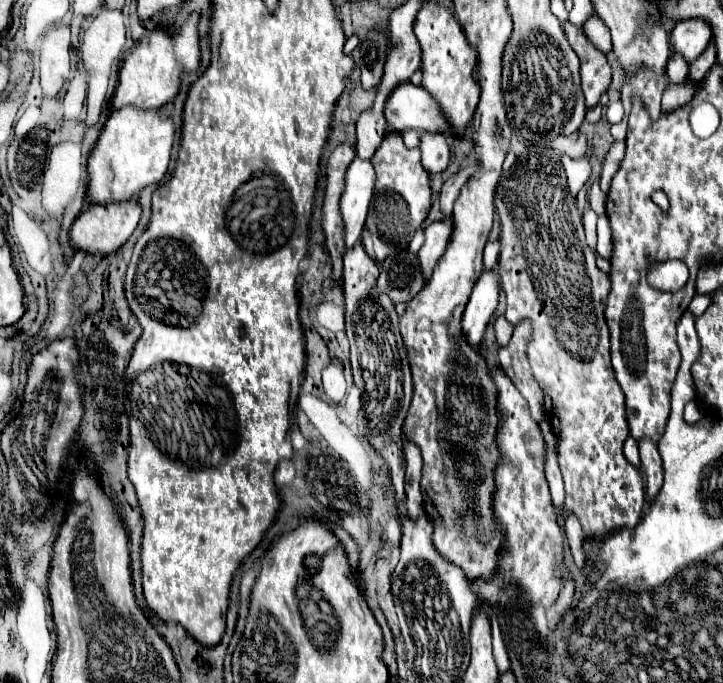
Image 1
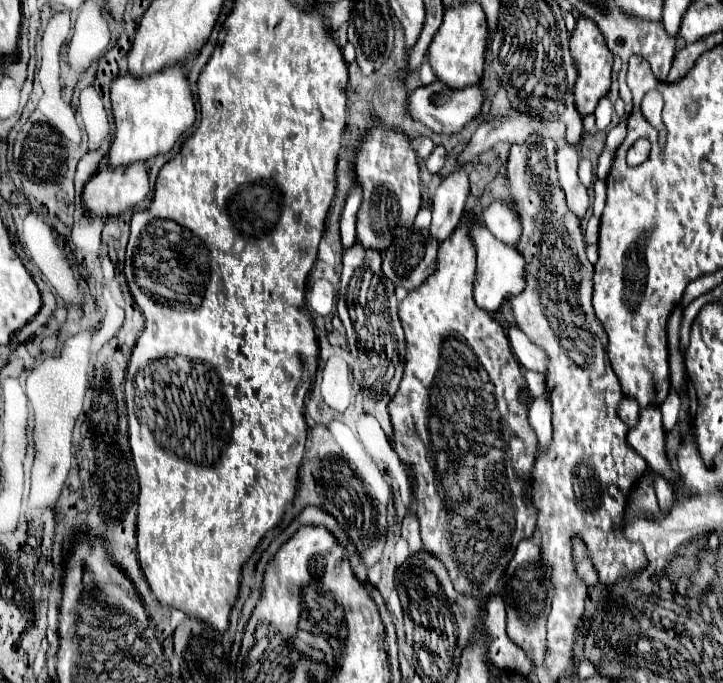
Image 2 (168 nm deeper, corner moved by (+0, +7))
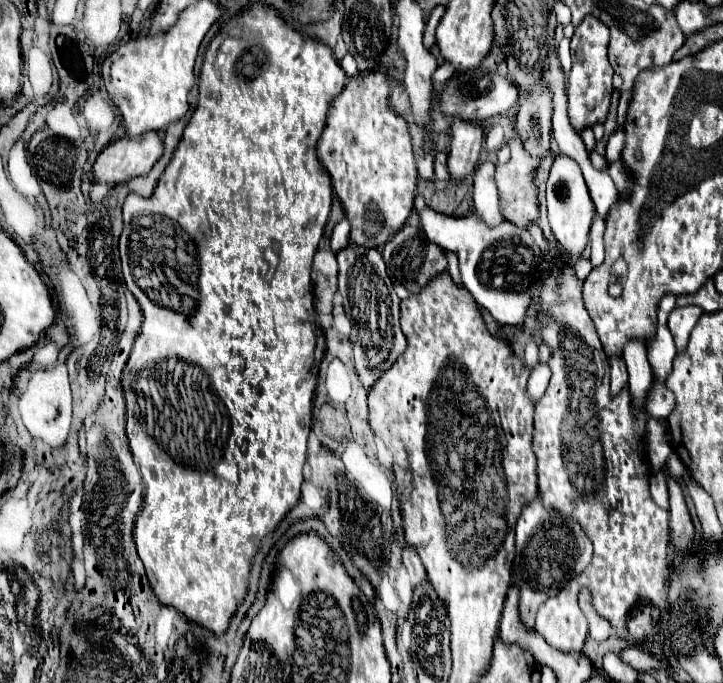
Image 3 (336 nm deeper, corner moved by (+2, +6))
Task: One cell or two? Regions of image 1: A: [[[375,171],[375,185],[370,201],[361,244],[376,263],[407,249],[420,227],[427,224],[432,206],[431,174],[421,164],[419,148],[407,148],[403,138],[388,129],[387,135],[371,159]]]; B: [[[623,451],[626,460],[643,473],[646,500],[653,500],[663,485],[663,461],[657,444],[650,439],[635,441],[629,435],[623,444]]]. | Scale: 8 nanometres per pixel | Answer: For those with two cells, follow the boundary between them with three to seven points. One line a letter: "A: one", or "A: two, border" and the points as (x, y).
A: one
B: two, border (637, 441), (638, 458), (640, 460), (639, 467)

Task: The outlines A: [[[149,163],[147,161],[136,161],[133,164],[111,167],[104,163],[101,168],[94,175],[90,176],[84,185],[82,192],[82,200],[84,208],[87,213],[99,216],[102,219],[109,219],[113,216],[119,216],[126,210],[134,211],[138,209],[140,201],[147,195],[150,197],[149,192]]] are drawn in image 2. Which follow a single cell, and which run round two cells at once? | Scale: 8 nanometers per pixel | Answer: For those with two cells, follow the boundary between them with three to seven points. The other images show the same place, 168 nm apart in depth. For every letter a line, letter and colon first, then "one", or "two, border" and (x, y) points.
A: one

